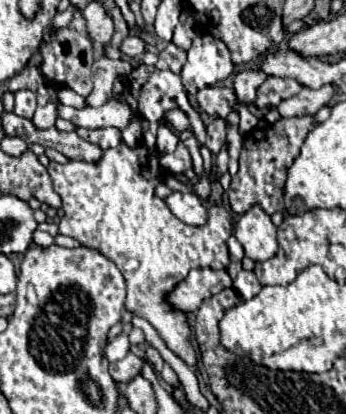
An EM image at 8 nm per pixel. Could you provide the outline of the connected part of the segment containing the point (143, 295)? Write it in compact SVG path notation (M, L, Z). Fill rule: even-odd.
M121 143L115 149L107 149L99 163L69 161L59 165L51 161L47 171L65 211L59 233L109 257L127 281L125 309L147 319L165 345L181 357L187 367L195 367L197 357L191 345L187 315L173 307L167 295L193 267L225 269L229 265L227 239L232 235L232 216L225 207L213 205L208 209L208 222L201 227L179 221L167 209L165 201L155 197L159 179L151 171L143 171L149 169L149 161L143 157L145 153L147 149L143 145L129 149Z

